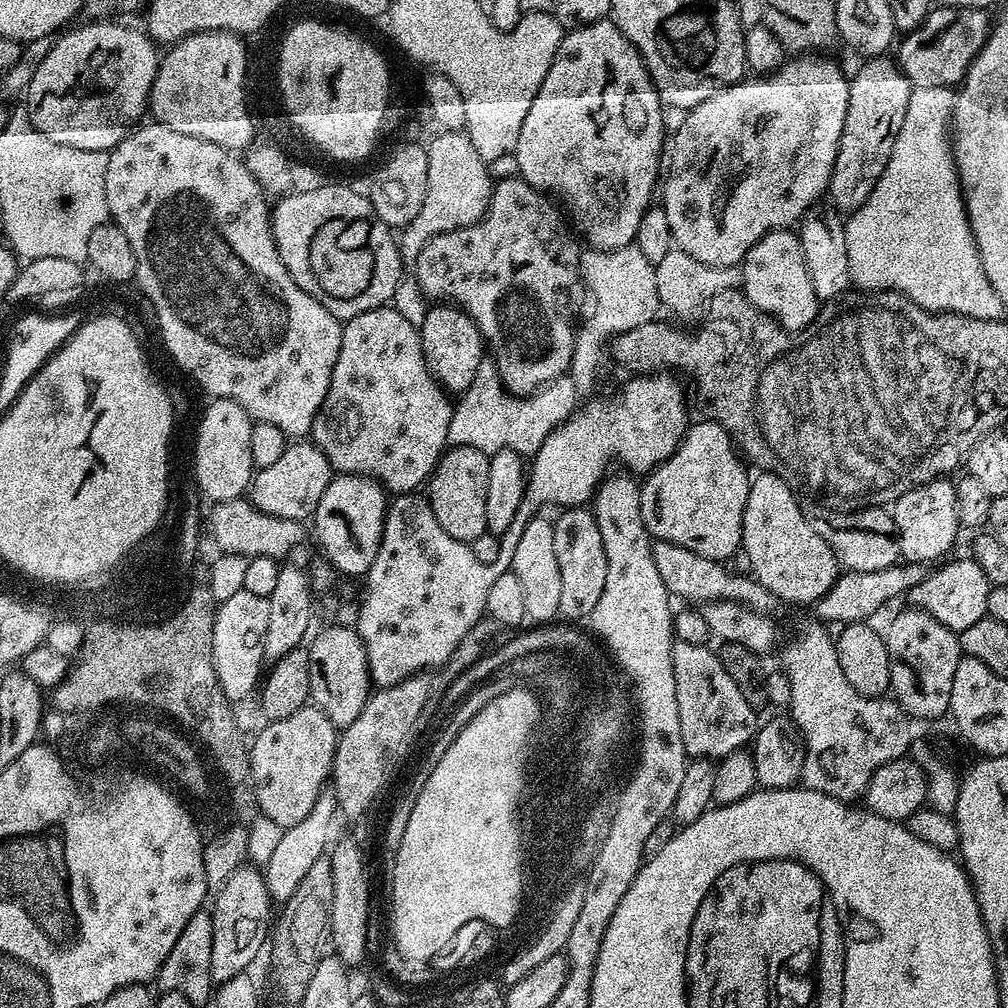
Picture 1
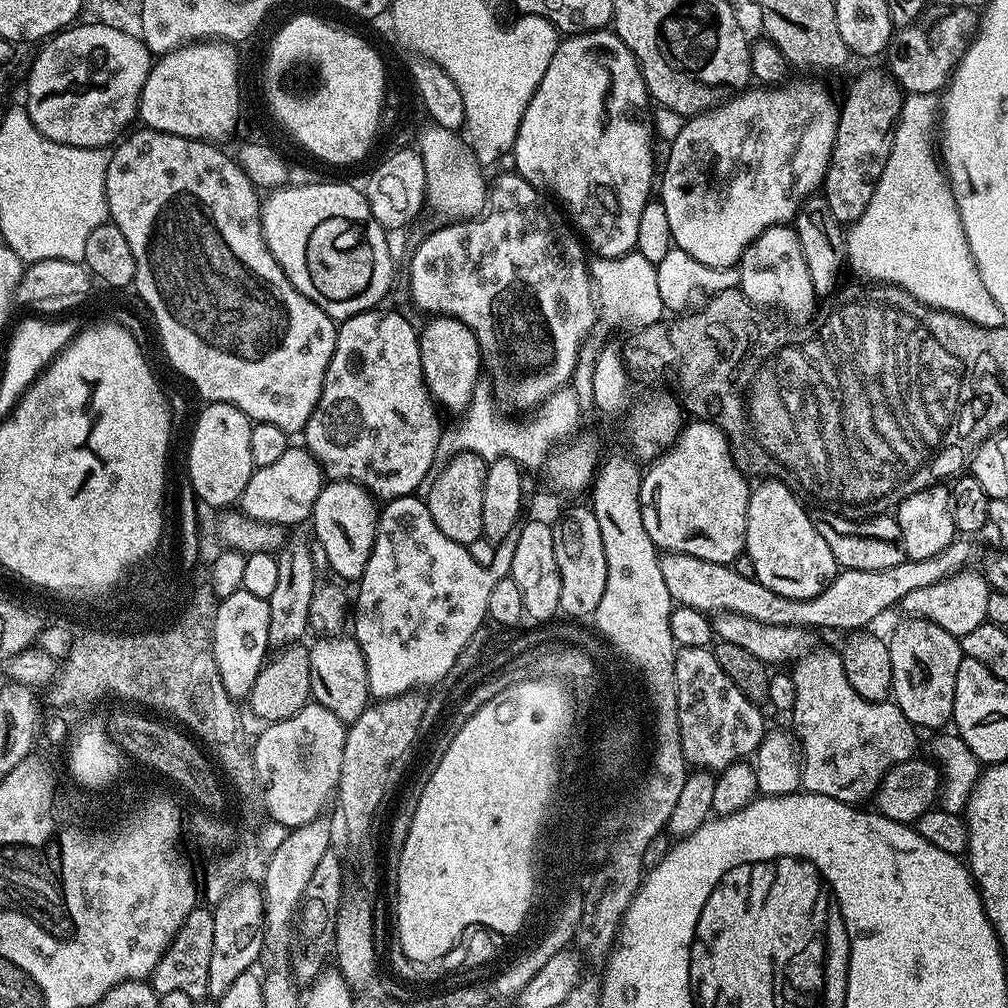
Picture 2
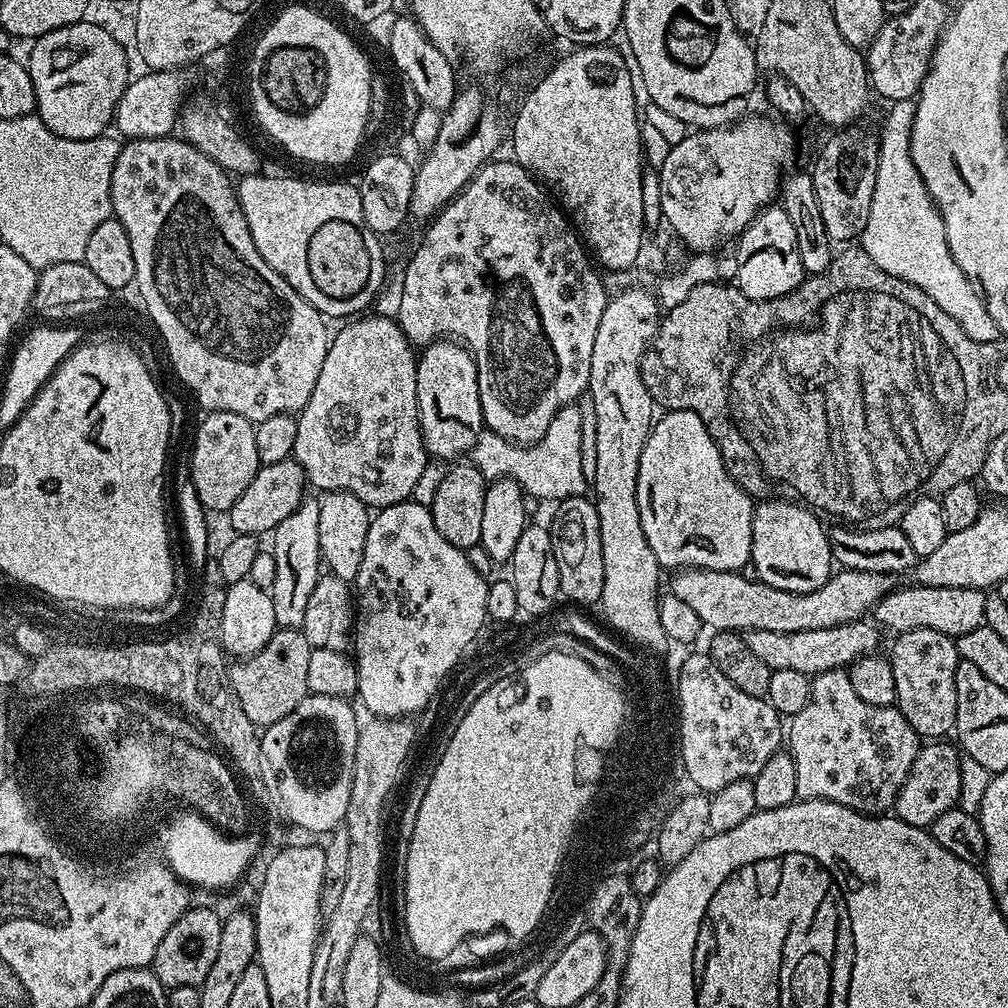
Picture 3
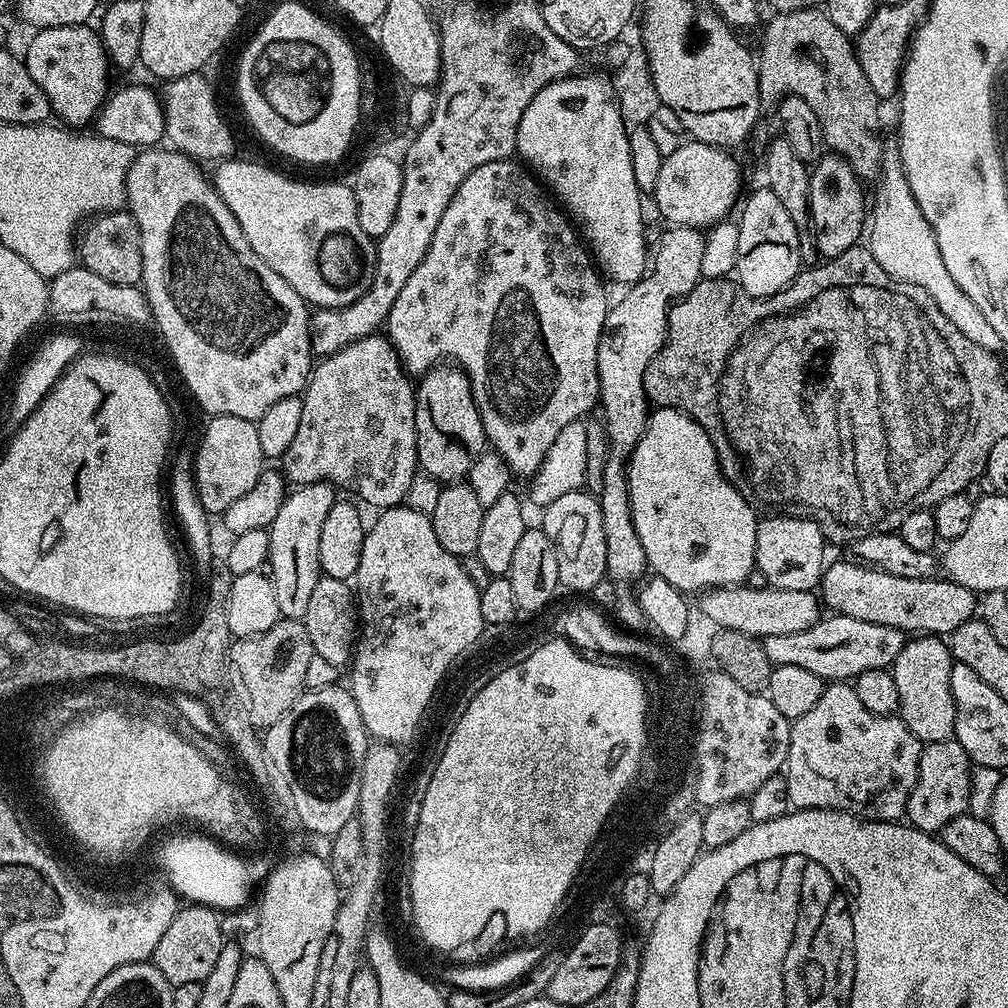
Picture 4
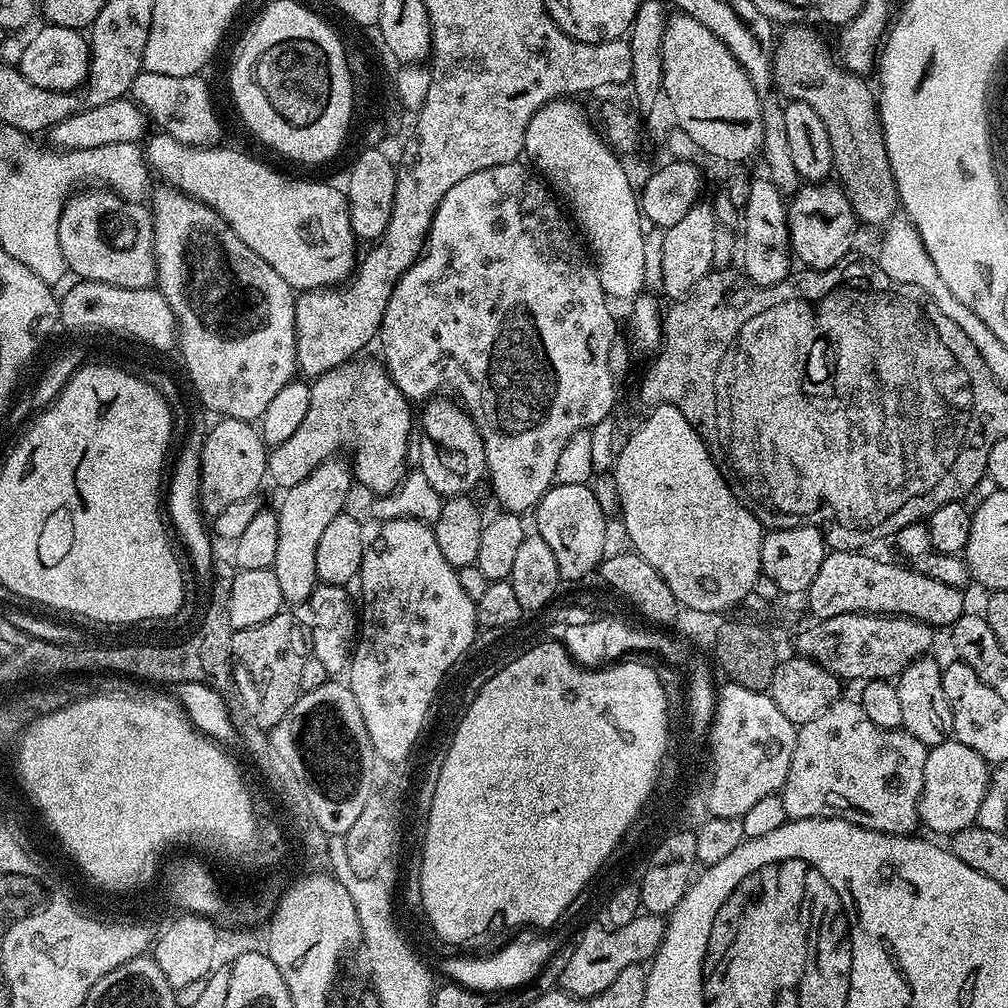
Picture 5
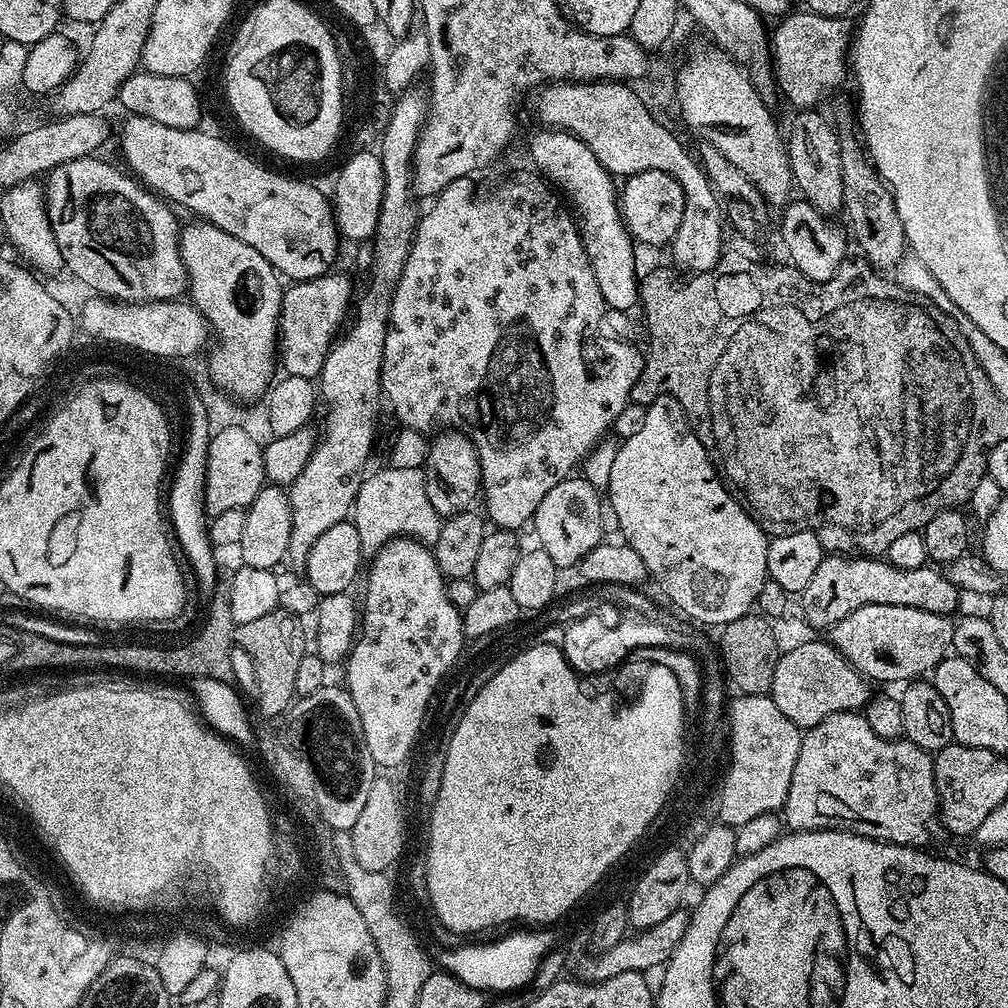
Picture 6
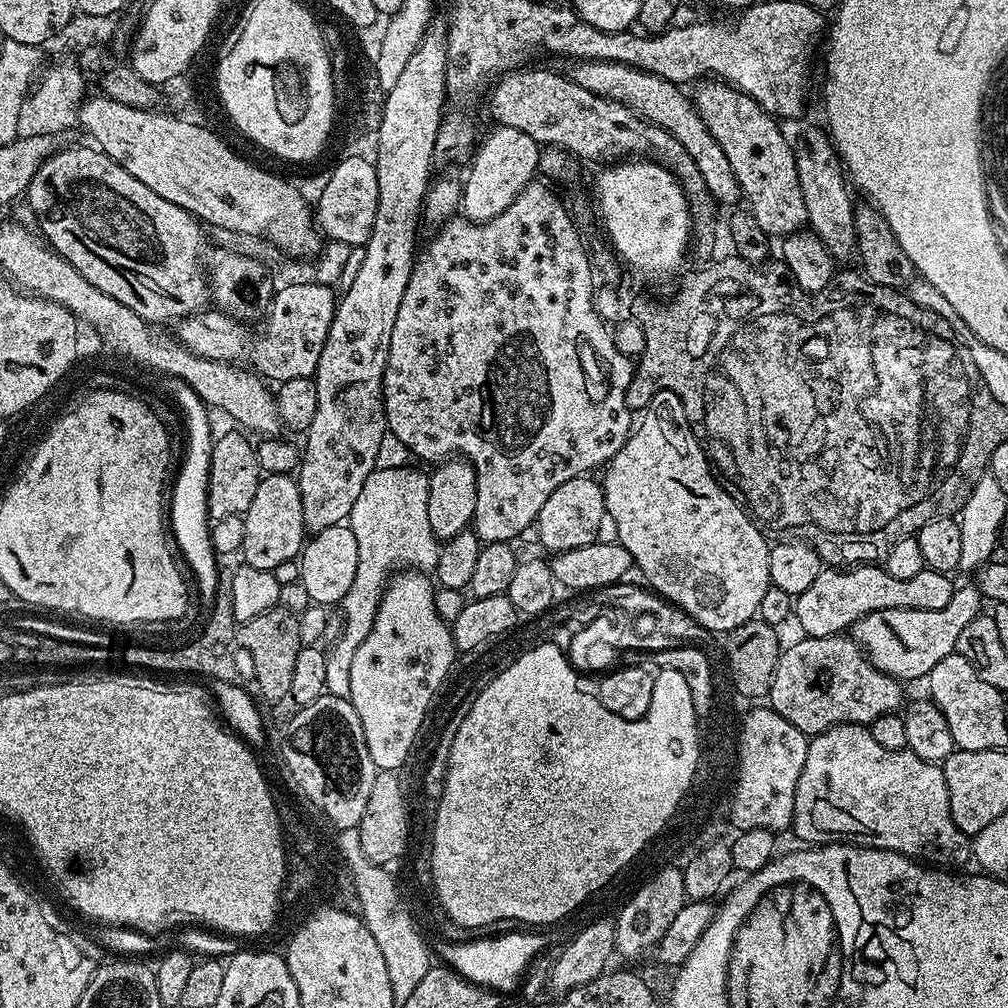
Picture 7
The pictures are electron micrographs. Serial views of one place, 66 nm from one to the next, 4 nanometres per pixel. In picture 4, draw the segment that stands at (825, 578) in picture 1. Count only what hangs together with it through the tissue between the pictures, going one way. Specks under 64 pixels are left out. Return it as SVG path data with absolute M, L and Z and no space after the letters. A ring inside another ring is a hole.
M779 514L768 516L756 525L756 567L760 568L773 588L813 591L824 575L826 537L820 525L807 516Z

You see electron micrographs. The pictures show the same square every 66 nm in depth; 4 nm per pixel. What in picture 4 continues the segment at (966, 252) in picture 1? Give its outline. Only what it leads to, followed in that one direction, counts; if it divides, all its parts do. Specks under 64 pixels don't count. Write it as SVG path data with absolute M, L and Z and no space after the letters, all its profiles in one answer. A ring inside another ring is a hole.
M885 147L884 161L880 164L876 186L876 205L873 208L871 205L870 208L870 236L872 232L870 247L878 266L882 266L882 270L886 270L886 274L890 274L896 280L910 282L926 290L926 294L934 298L938 310L942 310L942 314L946 314L946 318L950 318L950 322L954 322L954 326L958 326L958 330L966 334L970 342L982 346L982 350L999 353L1005 347L1002 338L998 338L998 333L982 315L982 310L978 310L978 306L974 306L974 302L966 298L958 282L950 278L950 270L946 270L946 262L942 262L934 230L930 222L926 222L918 206L910 190L910 182L906 182L899 147Z

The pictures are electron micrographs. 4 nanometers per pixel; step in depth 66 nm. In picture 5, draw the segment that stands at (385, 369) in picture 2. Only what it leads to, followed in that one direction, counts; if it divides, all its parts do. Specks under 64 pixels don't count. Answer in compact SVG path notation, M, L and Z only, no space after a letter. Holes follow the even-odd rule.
M353 358L347 364L339 364L334 370L311 381L310 406L306 410L306 418L302 418L298 430L294 430L294 435L287 442L282 442L282 446L271 449L268 454L267 479L273 480L277 489L298 486L306 474L314 471L322 461L333 459L343 448L352 452L350 467L359 487L361 484L375 494L392 494L400 487L400 481L406 475L404 463L408 460L408 439L414 436L414 408L402 390L394 386L388 369L379 359L364 359Z

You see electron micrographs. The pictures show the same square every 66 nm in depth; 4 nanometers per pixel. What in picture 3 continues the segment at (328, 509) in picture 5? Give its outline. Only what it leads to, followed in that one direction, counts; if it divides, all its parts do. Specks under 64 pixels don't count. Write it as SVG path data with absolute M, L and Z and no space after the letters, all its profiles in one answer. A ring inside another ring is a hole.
M305 498L292 514L283 518L275 531L271 533L272 545L270 551L274 556L275 571L274 582L270 589L272 601L274 602L274 618L276 619L277 629L281 628L298 628L303 626L303 618L305 617L306 602L313 593L315 584L320 580L322 575L322 561L320 559L320 543L318 542L318 510L320 509L320 500L314 498Z

